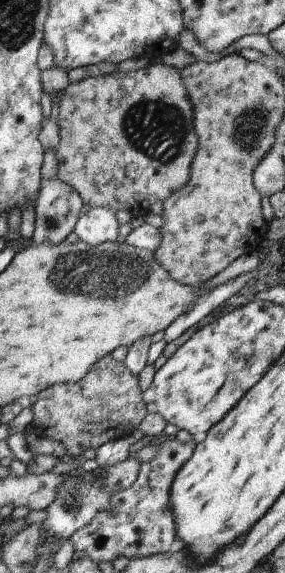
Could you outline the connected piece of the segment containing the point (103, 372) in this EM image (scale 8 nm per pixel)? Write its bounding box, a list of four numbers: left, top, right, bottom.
[32,354,146,459]

